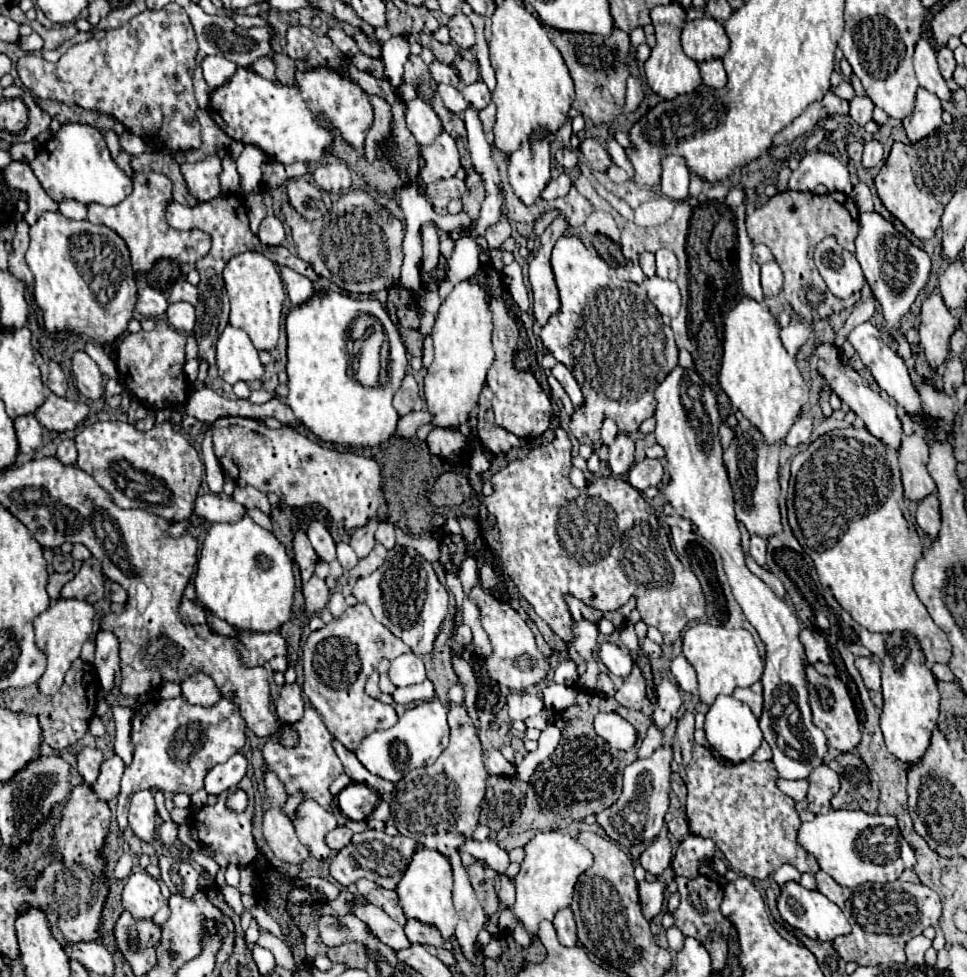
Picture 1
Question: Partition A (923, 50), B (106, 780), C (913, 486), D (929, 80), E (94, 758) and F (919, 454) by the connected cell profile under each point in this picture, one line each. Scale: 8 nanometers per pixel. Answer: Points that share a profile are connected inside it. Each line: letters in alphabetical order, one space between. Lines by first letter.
A D
B
C F
E

